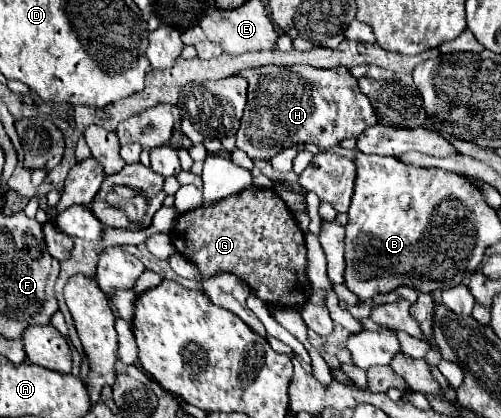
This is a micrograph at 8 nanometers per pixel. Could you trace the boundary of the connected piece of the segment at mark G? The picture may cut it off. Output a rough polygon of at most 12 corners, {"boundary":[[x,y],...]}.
{"boundary":[[274,189],[180,215],[202,277],[266,303],[310,297],[304,233]]}

